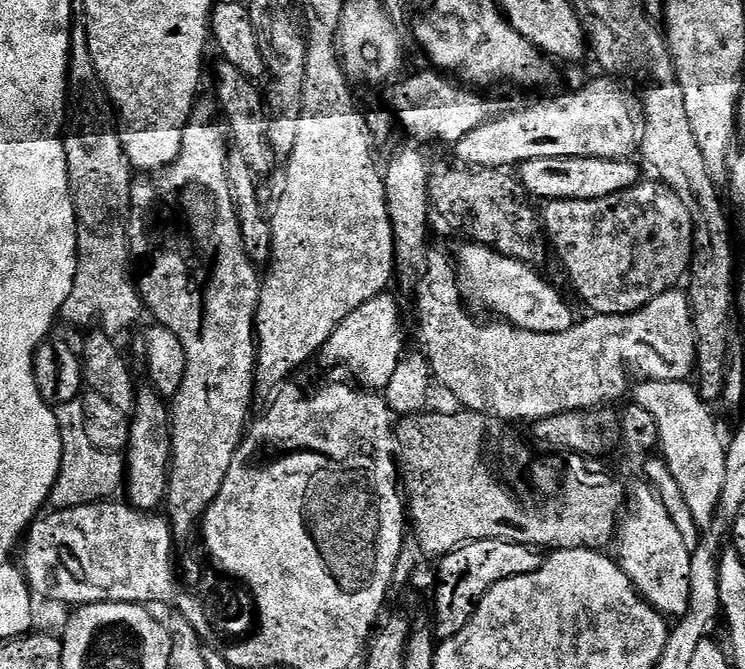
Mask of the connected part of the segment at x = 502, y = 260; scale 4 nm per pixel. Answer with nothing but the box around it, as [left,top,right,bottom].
[458,242,574,332]

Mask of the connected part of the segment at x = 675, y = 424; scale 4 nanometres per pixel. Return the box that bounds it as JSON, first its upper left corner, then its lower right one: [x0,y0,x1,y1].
[634,380,726,528]

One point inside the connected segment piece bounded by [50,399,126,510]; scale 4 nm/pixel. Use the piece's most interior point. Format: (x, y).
(87, 475)

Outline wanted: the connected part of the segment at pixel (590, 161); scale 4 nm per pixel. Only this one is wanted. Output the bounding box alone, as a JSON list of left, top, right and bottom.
[518,158,642,202]

